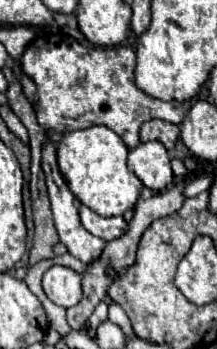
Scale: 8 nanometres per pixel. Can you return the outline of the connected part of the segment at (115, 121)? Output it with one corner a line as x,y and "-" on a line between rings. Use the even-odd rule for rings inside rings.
40,34
22,54
20,72
26,74
38,92
38,124
60,134
104,124
114,130
128,148
140,144
140,126
160,118
170,124
180,124
184,108
180,102
156,100
134,84
136,54
126,46
98,48
82,46
66,34

